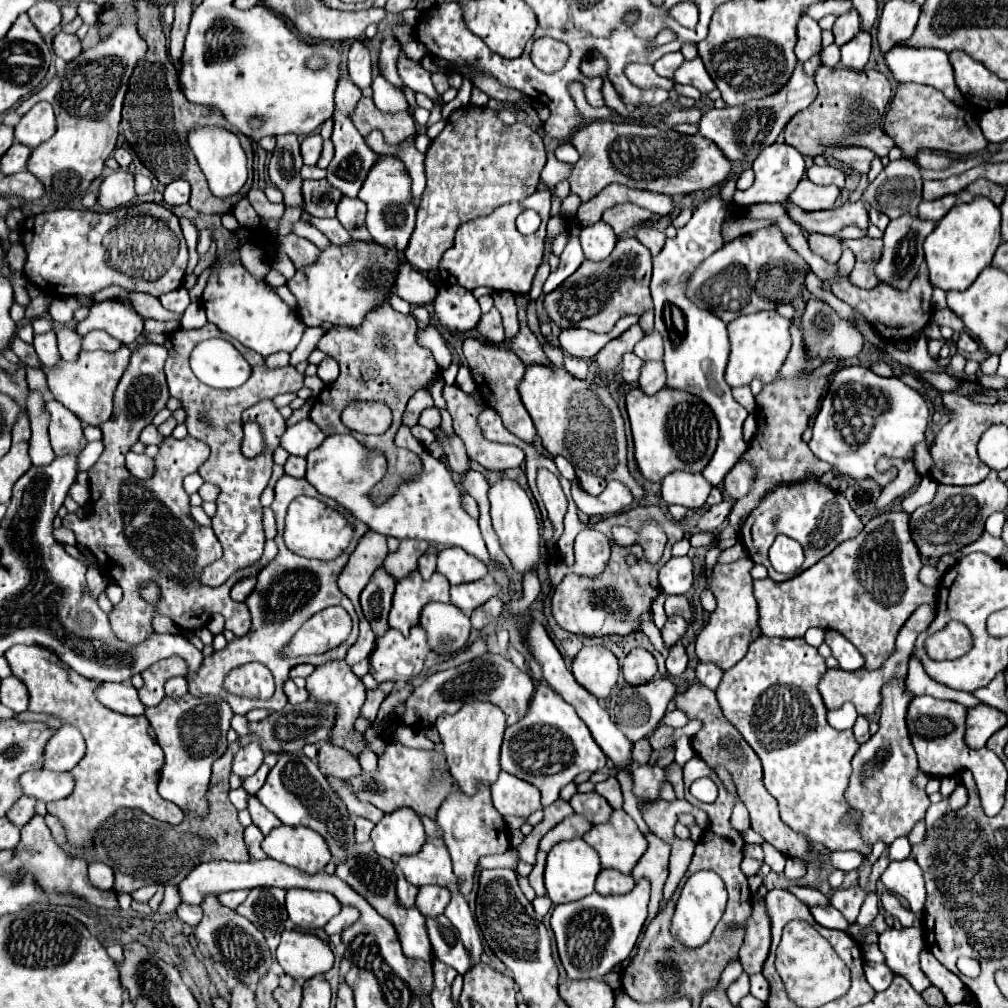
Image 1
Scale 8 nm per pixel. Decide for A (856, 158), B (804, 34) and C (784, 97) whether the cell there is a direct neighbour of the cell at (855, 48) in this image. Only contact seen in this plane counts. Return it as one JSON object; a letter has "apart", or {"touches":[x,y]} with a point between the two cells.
{"A":"apart","B":"apart","C":"apart"}

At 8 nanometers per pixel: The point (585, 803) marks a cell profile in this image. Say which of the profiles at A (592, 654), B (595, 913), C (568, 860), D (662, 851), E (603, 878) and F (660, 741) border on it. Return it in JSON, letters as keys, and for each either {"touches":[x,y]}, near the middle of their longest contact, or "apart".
{"A":"apart","B":"apart","C":"apart","D":"apart","E":"apart","F":"apart"}

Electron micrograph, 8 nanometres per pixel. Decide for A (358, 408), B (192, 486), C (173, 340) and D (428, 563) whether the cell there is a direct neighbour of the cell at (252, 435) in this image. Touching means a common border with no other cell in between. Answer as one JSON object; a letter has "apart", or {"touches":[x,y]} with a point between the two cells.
{"A":"apart","B":"apart","C":{"touches":[241,450]},"D":"apart"}

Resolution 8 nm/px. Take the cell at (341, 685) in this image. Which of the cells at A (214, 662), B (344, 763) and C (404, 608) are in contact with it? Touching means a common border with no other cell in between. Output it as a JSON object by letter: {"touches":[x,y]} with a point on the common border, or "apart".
{"A":{"touches":[328,661]},"B":{"touches":[342,747]},"C":"apart"}

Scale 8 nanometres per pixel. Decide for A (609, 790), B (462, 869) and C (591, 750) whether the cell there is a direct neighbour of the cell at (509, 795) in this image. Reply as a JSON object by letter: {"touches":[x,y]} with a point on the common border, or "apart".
{"A":"apart","B":{"touches":[493,804]},"C":{"touches":[521,779]}}

